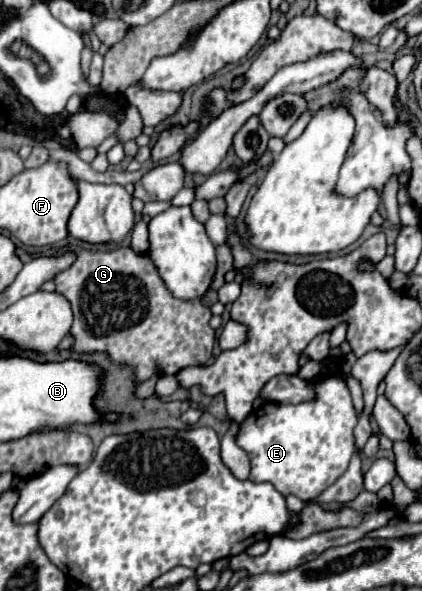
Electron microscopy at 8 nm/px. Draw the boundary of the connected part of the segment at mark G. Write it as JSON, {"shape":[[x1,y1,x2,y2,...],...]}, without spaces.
{"shape":[[66,245,58,249,58,255,66,251,74,251,76,261,52,281,56,285,56,293,70,301,74,313,74,323,70,327,70,335,74,337,70,349,74,353,106,353,112,363,128,365,134,371,138,383,148,381,156,373,176,375,184,367,204,365,212,357,216,335,208,325,212,317,210,307,206,307,200,297,188,301,176,299,166,289,156,265,148,255,138,255,130,247,118,247,114,251,88,251,78,245]]}

